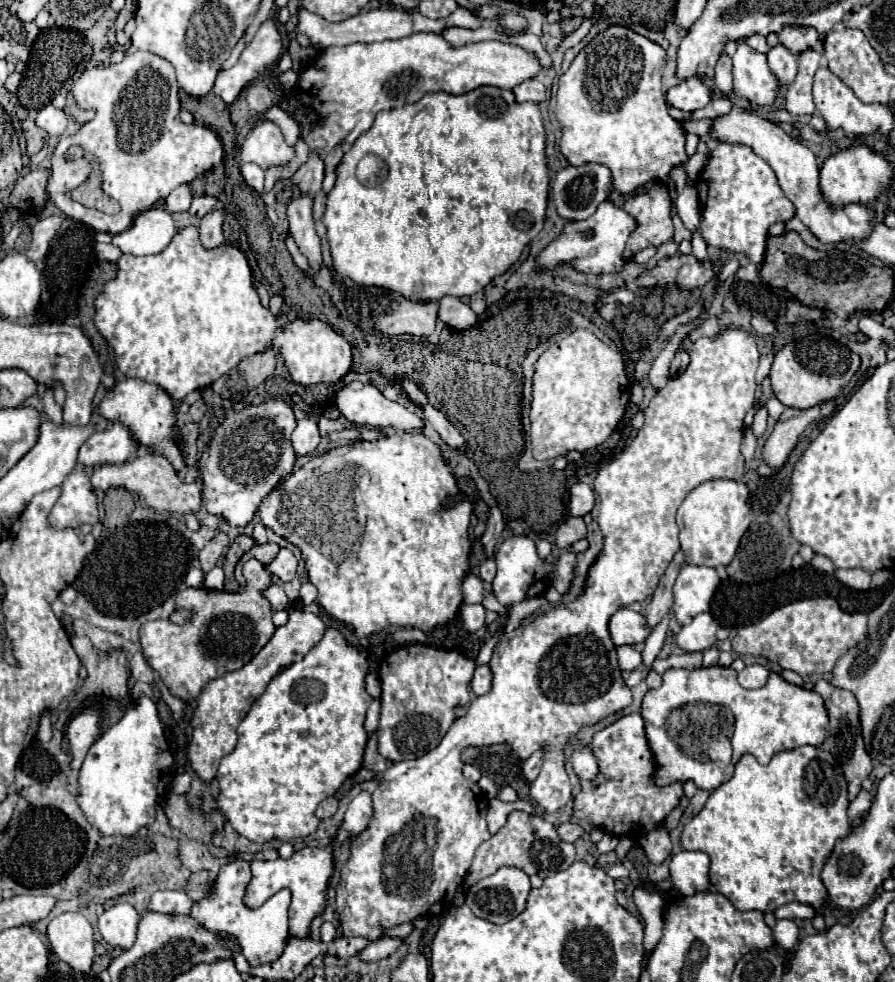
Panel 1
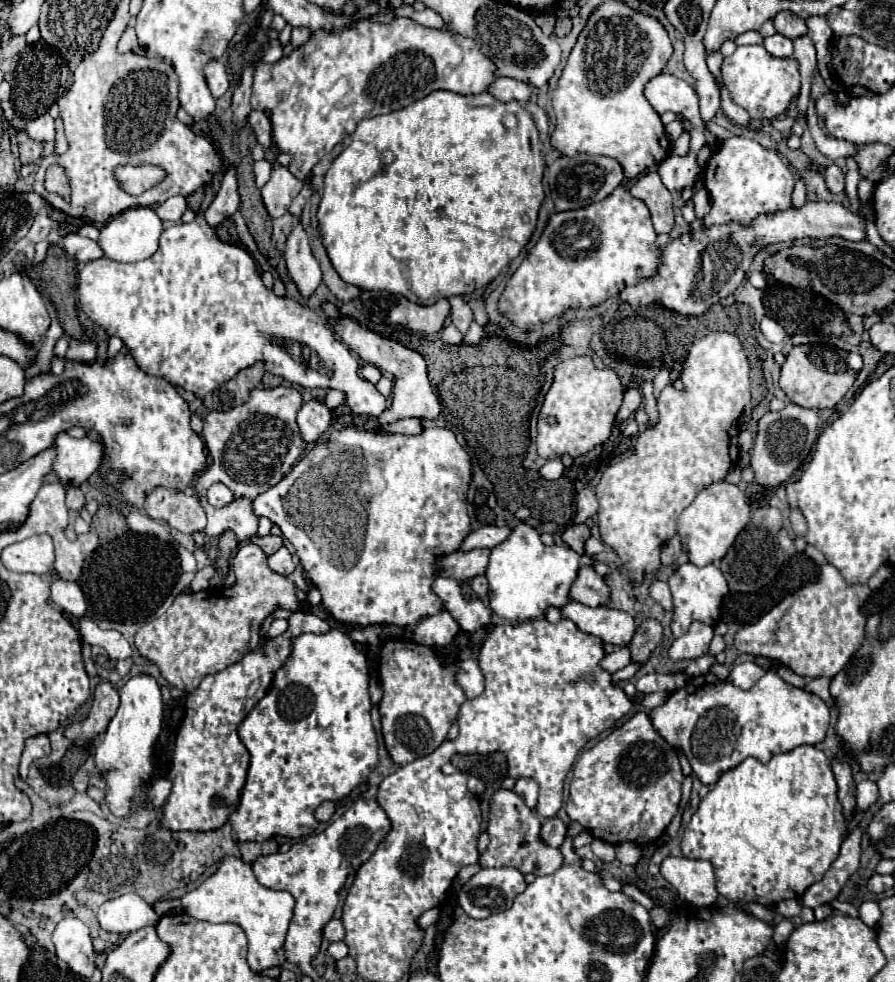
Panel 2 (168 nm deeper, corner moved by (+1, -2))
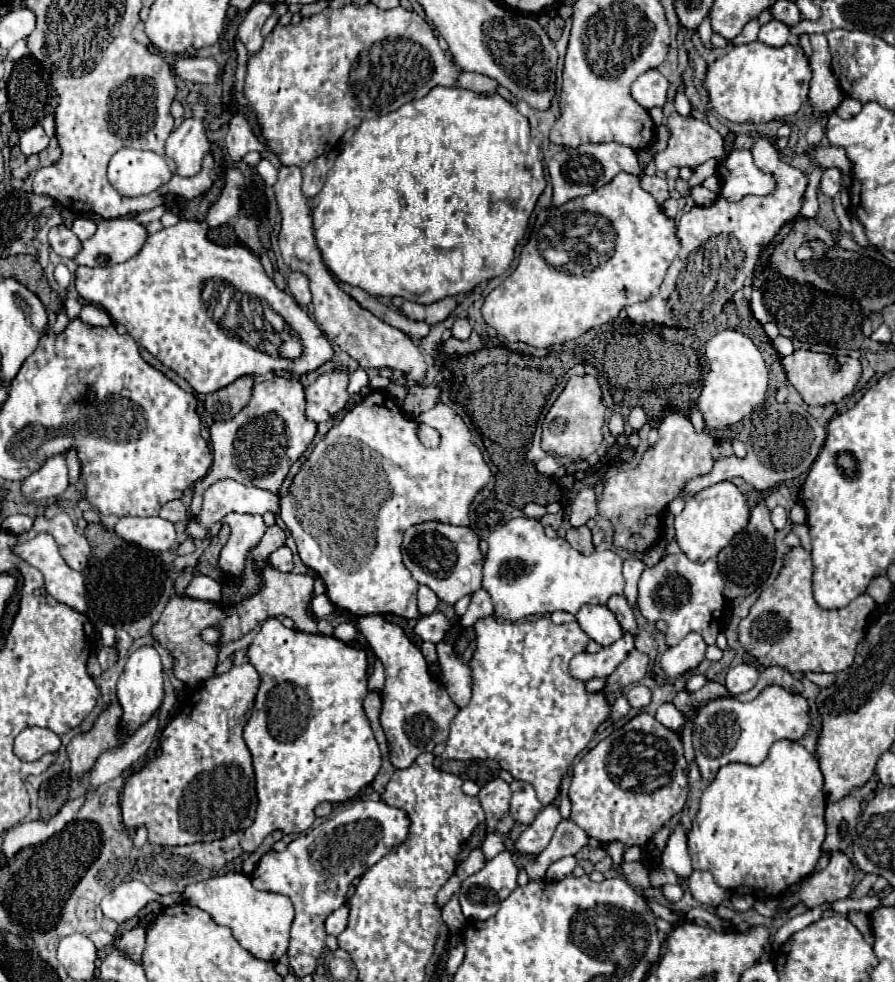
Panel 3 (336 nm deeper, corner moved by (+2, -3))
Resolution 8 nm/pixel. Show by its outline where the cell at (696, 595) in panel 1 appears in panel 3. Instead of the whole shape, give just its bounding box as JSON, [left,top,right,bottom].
[637,553,725,645]

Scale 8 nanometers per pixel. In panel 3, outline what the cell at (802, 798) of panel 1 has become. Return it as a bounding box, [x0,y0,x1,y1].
[687,741,827,899]

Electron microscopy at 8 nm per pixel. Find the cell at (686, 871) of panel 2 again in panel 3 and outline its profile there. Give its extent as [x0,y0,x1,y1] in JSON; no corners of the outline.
[687,871,729,907]

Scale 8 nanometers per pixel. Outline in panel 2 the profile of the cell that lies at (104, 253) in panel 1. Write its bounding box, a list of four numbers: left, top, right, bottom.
[62,234,104,262]

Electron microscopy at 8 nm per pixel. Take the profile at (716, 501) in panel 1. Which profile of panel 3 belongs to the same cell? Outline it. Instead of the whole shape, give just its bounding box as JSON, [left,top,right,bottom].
[675,481,749,563]

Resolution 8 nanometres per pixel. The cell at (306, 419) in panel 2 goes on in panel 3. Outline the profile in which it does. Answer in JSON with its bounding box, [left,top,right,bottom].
[305,367,347,423]

